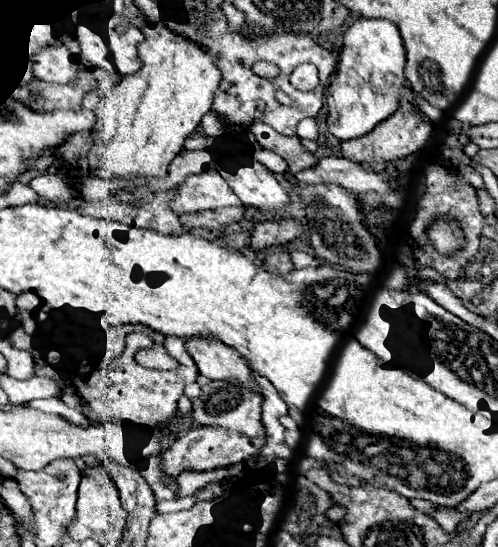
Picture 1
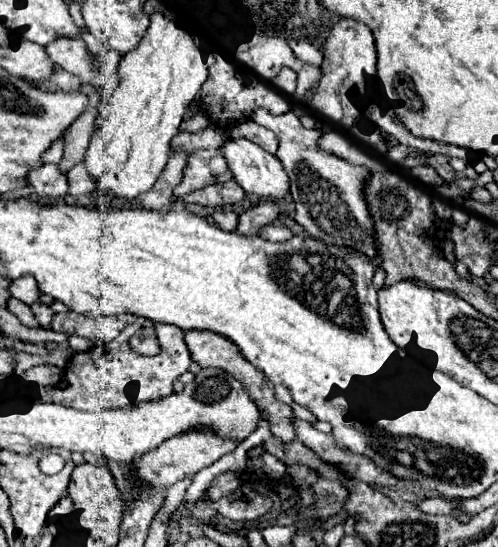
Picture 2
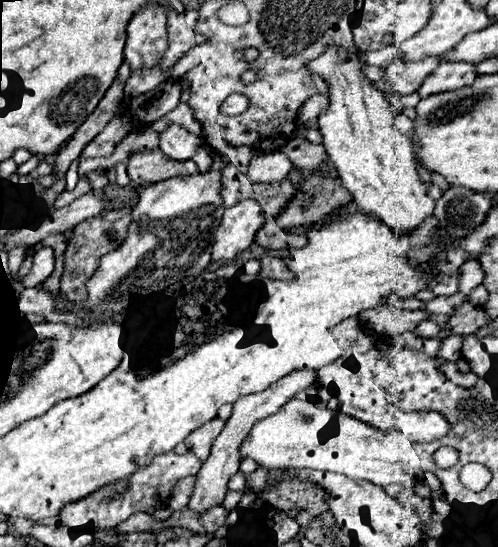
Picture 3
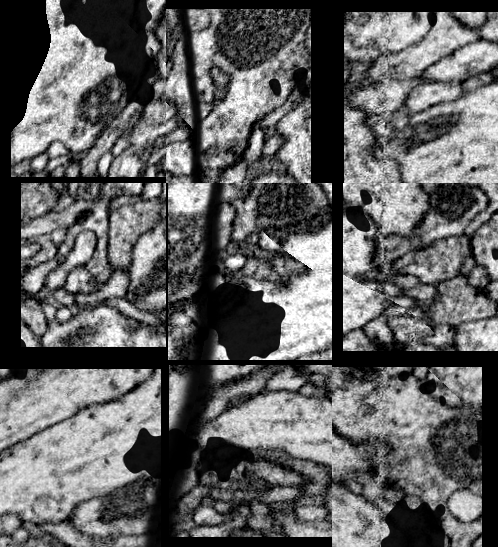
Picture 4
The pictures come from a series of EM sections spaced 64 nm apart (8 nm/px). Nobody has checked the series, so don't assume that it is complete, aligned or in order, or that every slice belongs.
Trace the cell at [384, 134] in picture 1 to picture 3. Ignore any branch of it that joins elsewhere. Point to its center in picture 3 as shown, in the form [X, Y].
[148, 166]

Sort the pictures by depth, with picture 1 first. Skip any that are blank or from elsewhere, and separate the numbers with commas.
1, 2, 3, 4

